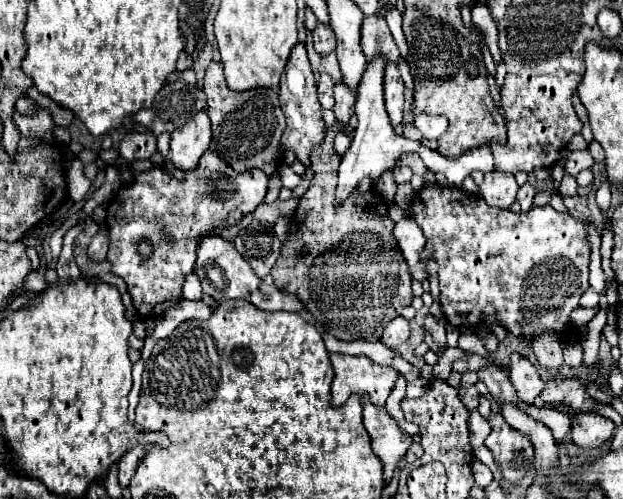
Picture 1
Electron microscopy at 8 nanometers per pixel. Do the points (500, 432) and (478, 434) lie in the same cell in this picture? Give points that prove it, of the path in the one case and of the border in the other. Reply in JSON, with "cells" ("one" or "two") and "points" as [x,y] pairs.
{"cells":"two","points":[[488,419],[491,425],[491,433],[485,439],[485,445],[493,453],[495,465],[501,469],[503,481]]}

